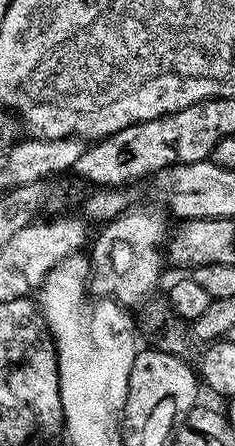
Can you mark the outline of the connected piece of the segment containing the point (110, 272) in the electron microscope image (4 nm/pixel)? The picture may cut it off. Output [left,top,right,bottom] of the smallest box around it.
[89,206,166,306]

